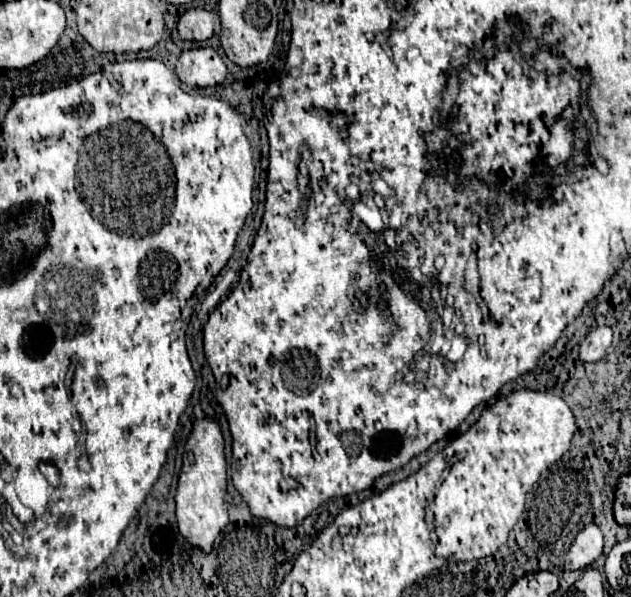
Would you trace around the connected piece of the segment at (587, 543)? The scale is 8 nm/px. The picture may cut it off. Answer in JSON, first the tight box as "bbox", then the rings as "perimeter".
{"bbox":[564,525,602,571],"perimeter":[[[586,525],[564,557],[564,569],[578,571],[592,565],[602,555],[602,531],[596,525]]]}

